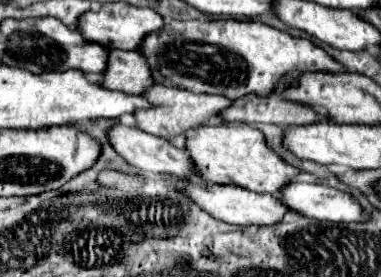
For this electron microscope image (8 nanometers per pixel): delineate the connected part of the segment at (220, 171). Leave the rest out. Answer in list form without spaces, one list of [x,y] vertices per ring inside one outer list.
[[[204,125],[186,133],[186,153],[192,157],[204,181],[214,185],[238,185],[258,193],[278,195],[302,171],[288,165],[268,143],[260,129],[250,125]]]

